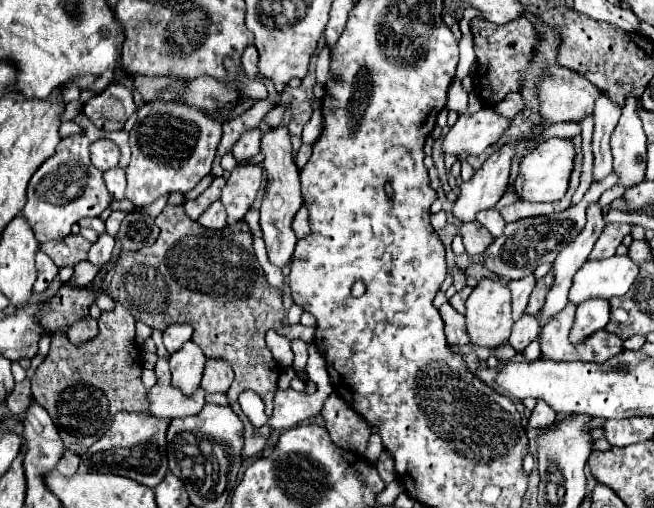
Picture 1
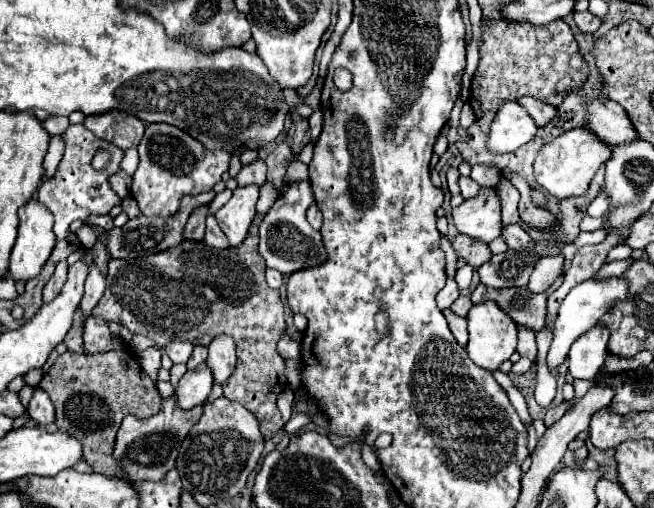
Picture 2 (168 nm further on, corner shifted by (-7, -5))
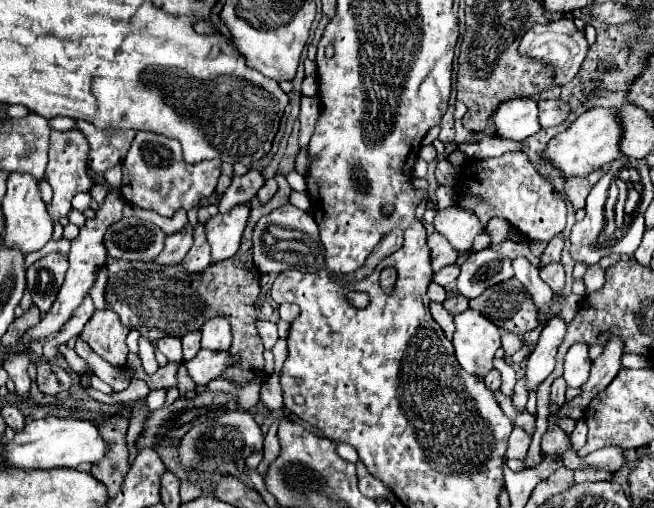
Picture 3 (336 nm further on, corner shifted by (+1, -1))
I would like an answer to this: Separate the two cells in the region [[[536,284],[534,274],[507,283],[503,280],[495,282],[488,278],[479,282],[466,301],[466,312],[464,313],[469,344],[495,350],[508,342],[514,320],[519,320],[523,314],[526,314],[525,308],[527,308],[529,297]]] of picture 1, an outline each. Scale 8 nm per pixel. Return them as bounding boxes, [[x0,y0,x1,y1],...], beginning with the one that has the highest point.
[[507,274,537,320],[466,278,514,350]]

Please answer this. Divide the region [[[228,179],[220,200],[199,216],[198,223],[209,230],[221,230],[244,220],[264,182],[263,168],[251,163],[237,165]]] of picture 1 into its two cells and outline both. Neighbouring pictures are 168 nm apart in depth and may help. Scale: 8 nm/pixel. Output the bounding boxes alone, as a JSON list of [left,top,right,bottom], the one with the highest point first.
[[221,164,264,226],[198,200,226,230]]

